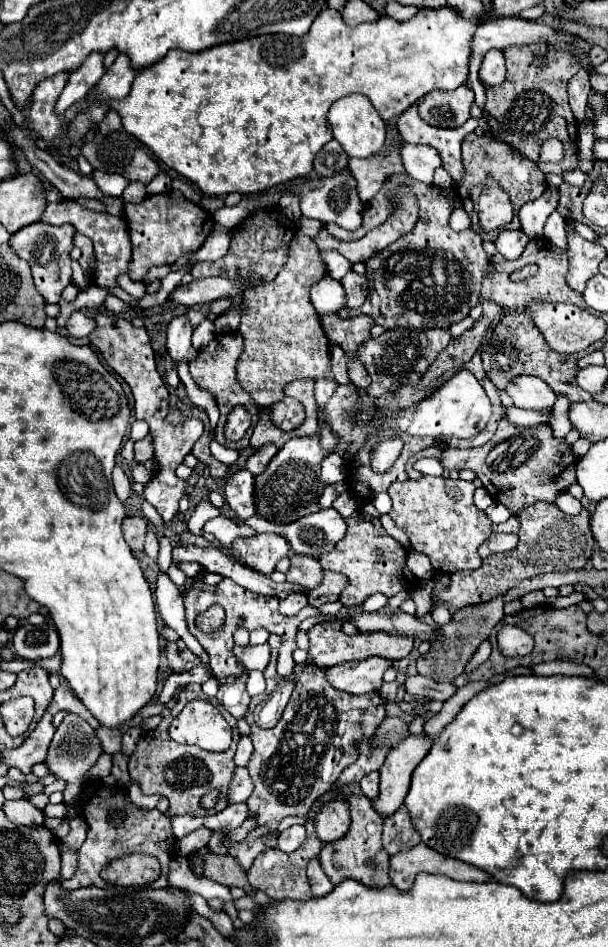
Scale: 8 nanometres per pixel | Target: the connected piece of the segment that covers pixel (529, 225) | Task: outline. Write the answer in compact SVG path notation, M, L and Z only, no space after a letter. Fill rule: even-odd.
M546 188L546 192L536 198L536 200L524 204L520 208L520 222L522 230L528 238L542 238L542 228L552 210L558 206L558 190L556 188Z

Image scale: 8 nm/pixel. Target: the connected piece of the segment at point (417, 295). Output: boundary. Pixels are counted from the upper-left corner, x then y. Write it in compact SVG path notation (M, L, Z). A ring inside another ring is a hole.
M393 174L364 208L358 230L346 230L334 223L326 224L325 228L340 240L356 240L364 236L394 212L393 193L402 184L416 194L420 218L410 234L398 238L366 262L368 298L356 314L368 314L384 328L450 328L454 322L466 318L472 306L480 302L480 282L490 262L478 232L470 229L457 232L450 228L448 218L452 206L448 198L442 196L440 188L418 182L406 174Z

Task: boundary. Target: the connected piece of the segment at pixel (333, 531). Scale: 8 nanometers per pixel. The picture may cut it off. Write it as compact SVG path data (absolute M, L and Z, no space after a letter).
M334 508L302 516L296 522L288 524L276 524L260 516L250 516L246 524L252 526L256 532L274 532L284 536L294 552L312 558L334 550L334 546L346 534L346 522Z

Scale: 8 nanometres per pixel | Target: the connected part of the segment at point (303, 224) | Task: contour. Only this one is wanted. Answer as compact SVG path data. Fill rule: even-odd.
M300 218L298 220L298 228L306 234L306 236L310 236L312 240L316 238L316 234L320 232L320 228L322 228L322 222L318 222L318 220L310 220L310 218Z

